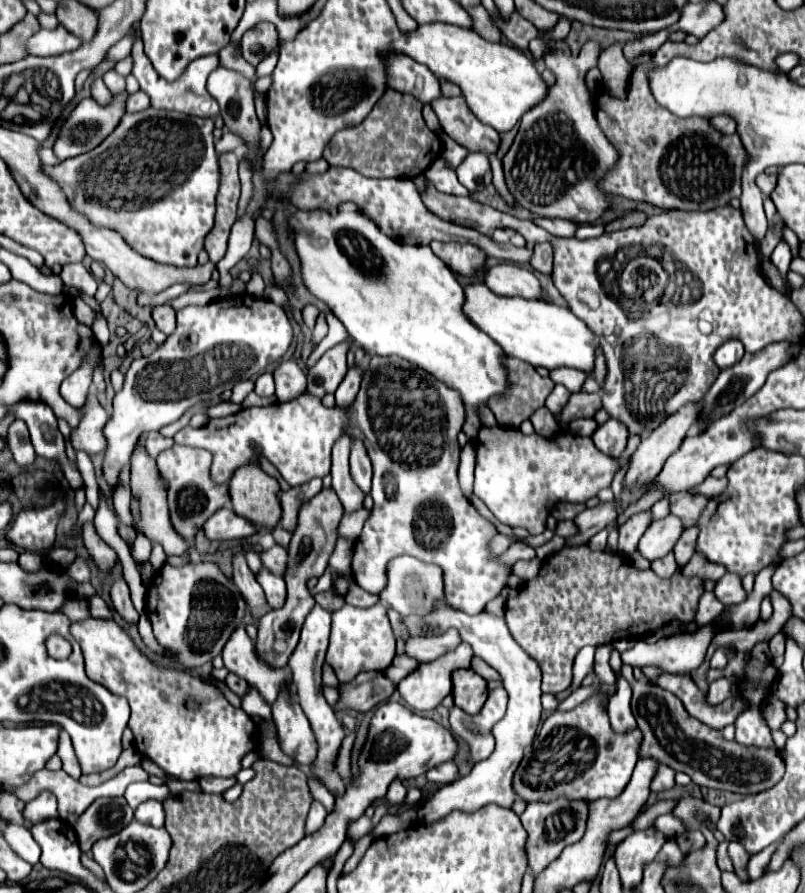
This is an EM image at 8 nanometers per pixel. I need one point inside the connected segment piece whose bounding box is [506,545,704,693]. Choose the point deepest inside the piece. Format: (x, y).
(581, 597)

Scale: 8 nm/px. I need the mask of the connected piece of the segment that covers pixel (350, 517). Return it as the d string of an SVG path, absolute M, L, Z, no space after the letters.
M362 509L362 511L354 511L354 513L344 513L342 521L340 521L340 527L338 527L338 537L340 539L350 539L350 541L356 541L365 520L370 516L369 509Z

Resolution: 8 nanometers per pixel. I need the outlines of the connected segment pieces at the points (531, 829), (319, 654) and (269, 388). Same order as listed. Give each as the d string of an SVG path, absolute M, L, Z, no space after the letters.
M556 799L556 803L530 803L526 811L520 815L520 821L528 833L526 839L526 857L528 857L528 873L538 877L560 853L566 845L576 843L584 835L588 819L588 803Z
M316 605L312 609L312 613L304 621L300 643L294 649L294 655L290 657L288 665L292 669L292 679L294 679L294 685L296 685L298 703L302 705L302 709L304 709L308 721L310 721L310 727L314 731L314 735L316 735L316 741L318 741L318 755L312 761L312 775L332 795L338 797L338 795L344 795L344 791L346 791L346 783L336 773L336 759L338 759L340 745L342 745L342 741L346 737L346 731L344 731L344 727L338 721L336 713L332 711L332 707L328 705L328 701L322 695L322 665L324 665L324 655L326 655L326 647L328 647L328 635L330 635L330 613Z
M266 371L262 373L258 379L256 379L256 389L254 389L256 395L260 397L270 397L274 395L274 379L272 379L272 373Z

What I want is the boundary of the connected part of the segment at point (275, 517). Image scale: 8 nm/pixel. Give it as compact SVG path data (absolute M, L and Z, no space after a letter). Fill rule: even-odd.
M256 463L240 467L230 481L234 511L270 531L278 525L282 515L278 493L278 481L266 475Z

